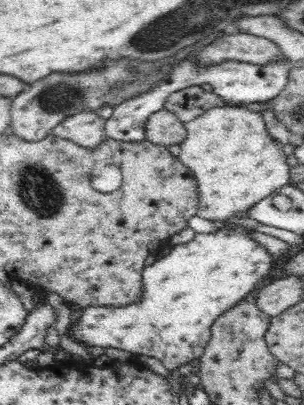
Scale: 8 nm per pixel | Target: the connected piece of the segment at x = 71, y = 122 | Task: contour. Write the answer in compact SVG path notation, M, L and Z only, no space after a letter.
M83 110L65 117L50 133L53 136L74 141L81 147L95 148L106 137L104 130L105 120L93 110Z

